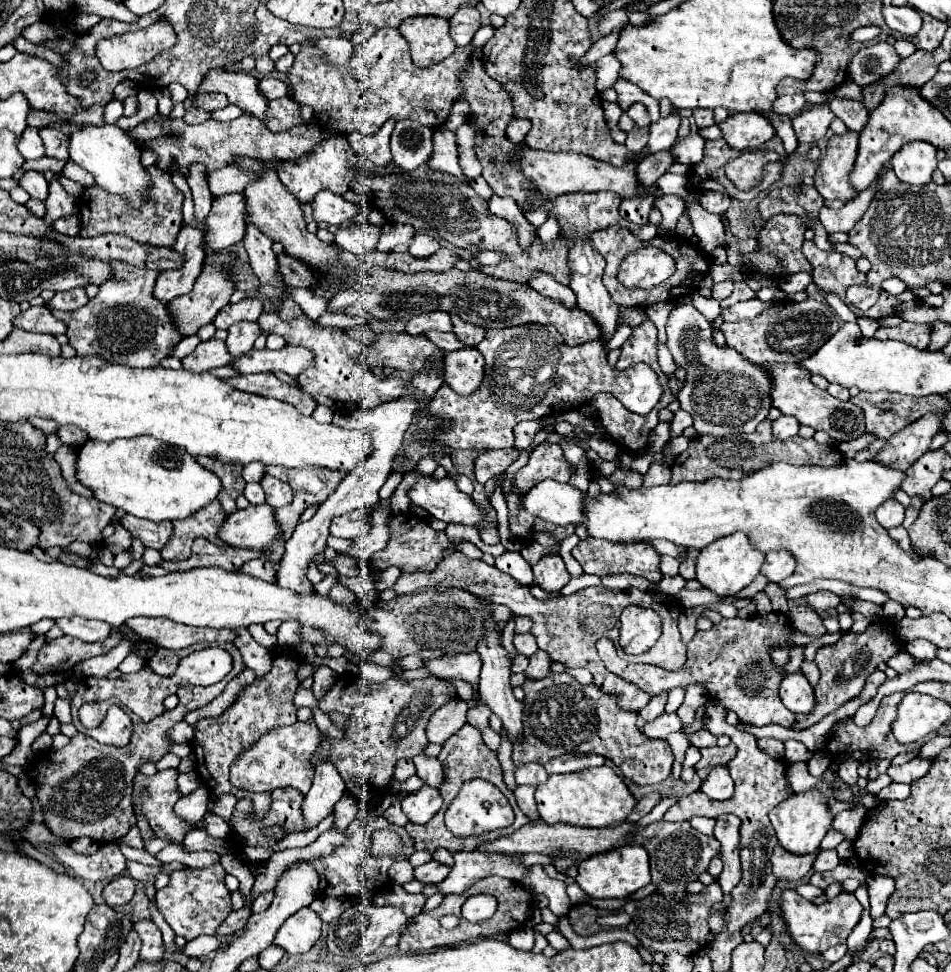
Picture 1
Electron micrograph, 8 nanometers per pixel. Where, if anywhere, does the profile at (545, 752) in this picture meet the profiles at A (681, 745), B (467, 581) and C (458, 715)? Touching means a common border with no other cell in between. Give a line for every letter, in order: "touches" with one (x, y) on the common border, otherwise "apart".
A: touches (673, 756)
B: touches (615, 699)
C: apart

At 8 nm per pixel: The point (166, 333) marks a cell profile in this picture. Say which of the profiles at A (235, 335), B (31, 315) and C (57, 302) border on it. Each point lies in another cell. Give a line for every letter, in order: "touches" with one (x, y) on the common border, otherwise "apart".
A: apart
B: touches (58, 318)
C: touches (68, 311)

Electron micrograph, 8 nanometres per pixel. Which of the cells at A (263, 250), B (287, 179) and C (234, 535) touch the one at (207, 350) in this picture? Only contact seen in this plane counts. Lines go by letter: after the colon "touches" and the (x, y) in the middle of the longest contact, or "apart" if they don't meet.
A: apart
B: apart
C: apart

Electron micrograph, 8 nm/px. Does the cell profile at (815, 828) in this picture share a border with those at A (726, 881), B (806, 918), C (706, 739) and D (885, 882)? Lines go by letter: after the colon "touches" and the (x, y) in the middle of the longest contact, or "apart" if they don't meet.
A: apart
B: apart
C: apart
D: apart

